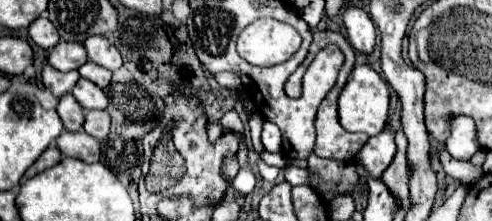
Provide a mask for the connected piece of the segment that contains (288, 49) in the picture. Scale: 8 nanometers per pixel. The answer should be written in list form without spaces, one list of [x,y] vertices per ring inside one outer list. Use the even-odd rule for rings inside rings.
[[[259,18],[249,24],[237,40],[237,51],[247,62],[257,66],[275,66],[289,60],[301,44],[293,26],[271,18]]]

